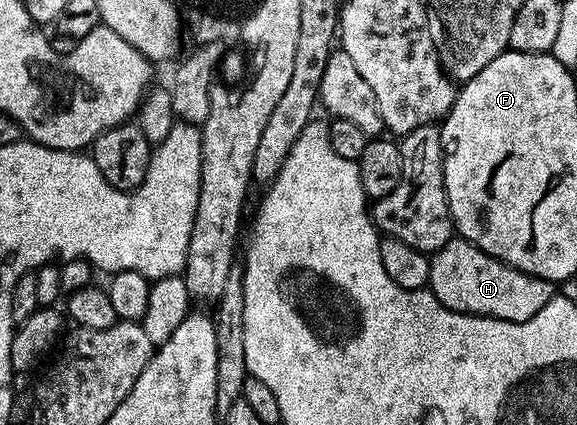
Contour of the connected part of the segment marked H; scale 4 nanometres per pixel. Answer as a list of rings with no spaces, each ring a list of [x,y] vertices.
[[[452,238],[433,253],[430,261],[429,291],[449,310],[465,312],[469,316],[492,316],[495,320],[525,322],[533,318],[541,306],[548,304],[557,292],[552,281],[510,268],[462,238]]]

